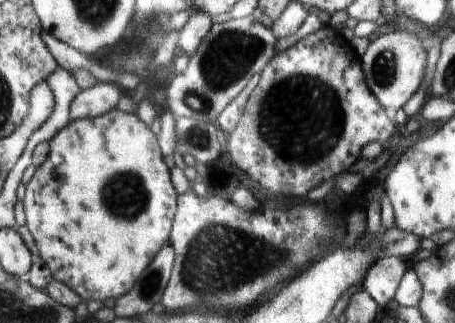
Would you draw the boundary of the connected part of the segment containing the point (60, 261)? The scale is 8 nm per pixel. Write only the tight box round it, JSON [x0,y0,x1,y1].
[22,107,180,301]

